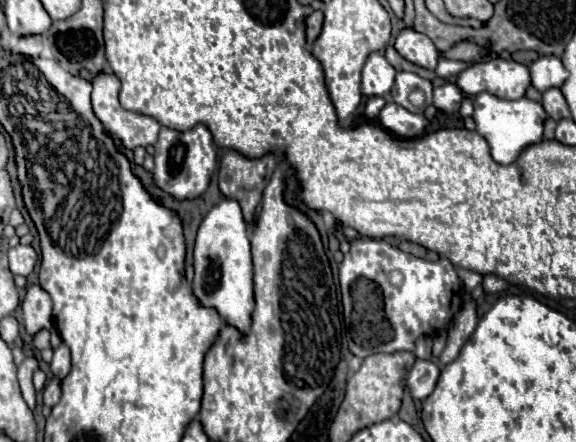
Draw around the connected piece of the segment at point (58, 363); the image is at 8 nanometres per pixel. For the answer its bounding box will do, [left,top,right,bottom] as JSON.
[50,344,72,380]

